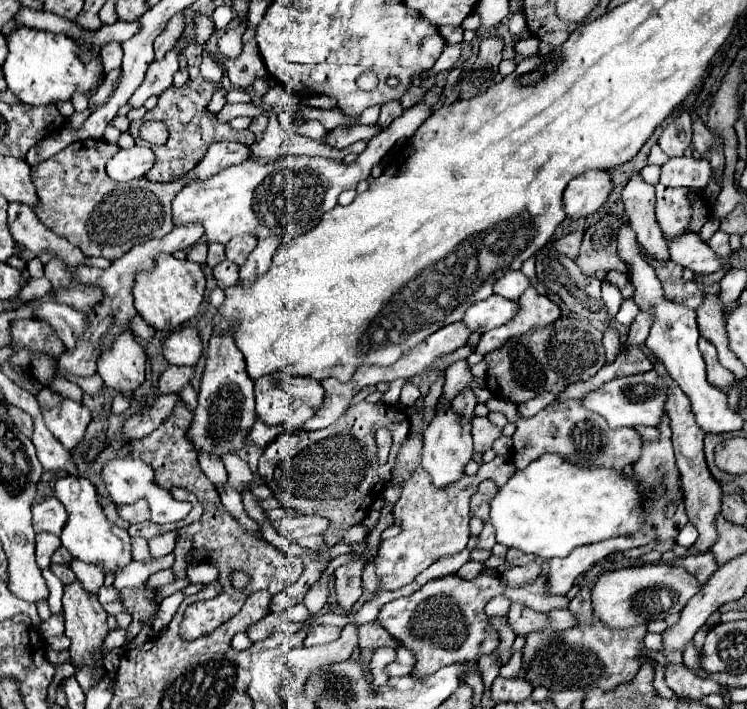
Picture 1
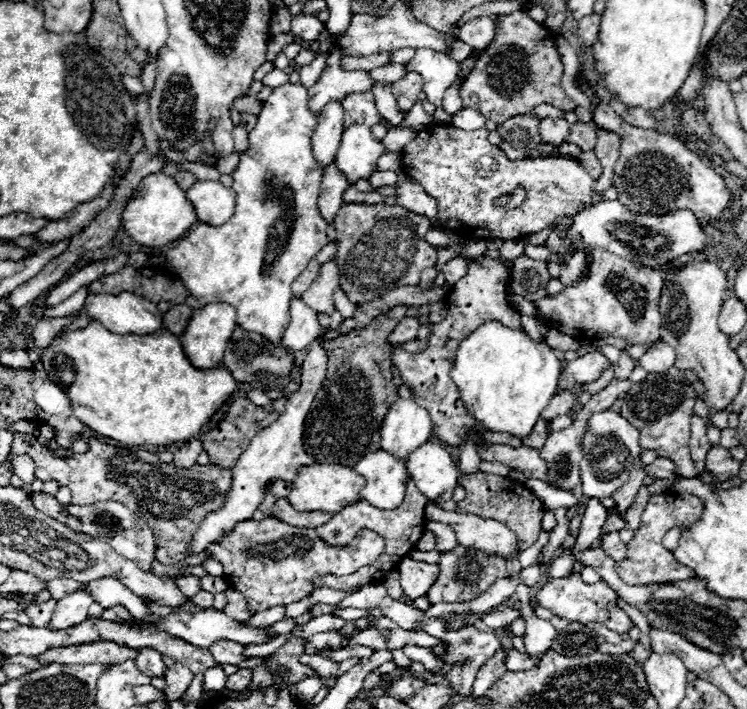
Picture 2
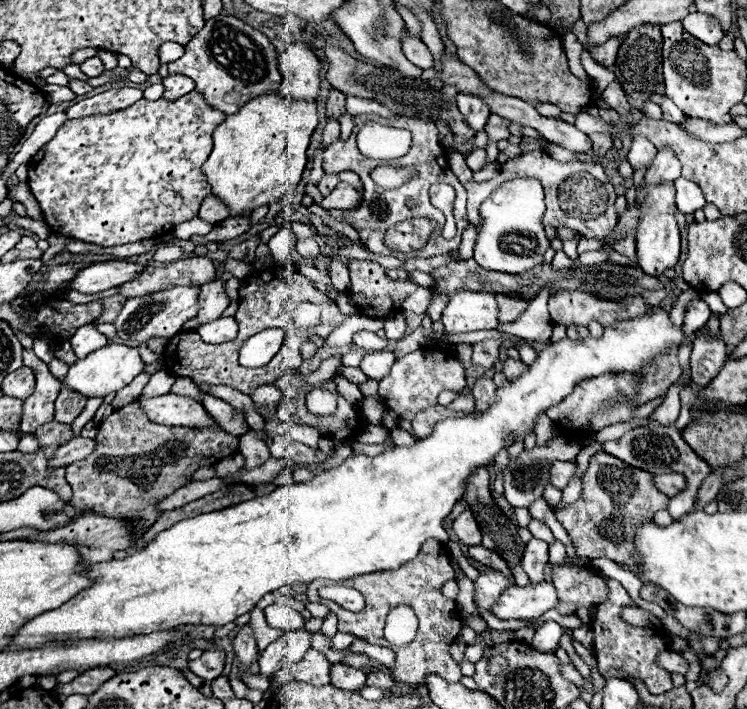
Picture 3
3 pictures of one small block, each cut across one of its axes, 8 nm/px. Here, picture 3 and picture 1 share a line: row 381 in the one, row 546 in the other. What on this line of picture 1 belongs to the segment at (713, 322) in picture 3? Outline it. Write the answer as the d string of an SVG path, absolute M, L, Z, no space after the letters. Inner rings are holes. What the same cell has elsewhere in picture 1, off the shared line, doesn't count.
M656 362L654 368L662 374L662 378L666 378L670 382L670 404L666 406L666 414L670 418L670 428L672 428L672 444L674 444L674 454L676 454L676 466L680 472L680 480L682 480L682 490L684 490L684 506L686 506L686 514L688 520L696 526L698 530L698 540L694 544L696 552L708 552L716 538L716 516L722 512L722 490L718 486L718 482L712 478L706 460L704 460L704 452L702 452L702 440L704 440L704 430L696 424L694 420L694 412L690 408L690 398L686 398L686 394L678 388L678 384L674 384L672 378L668 378L666 368Z

